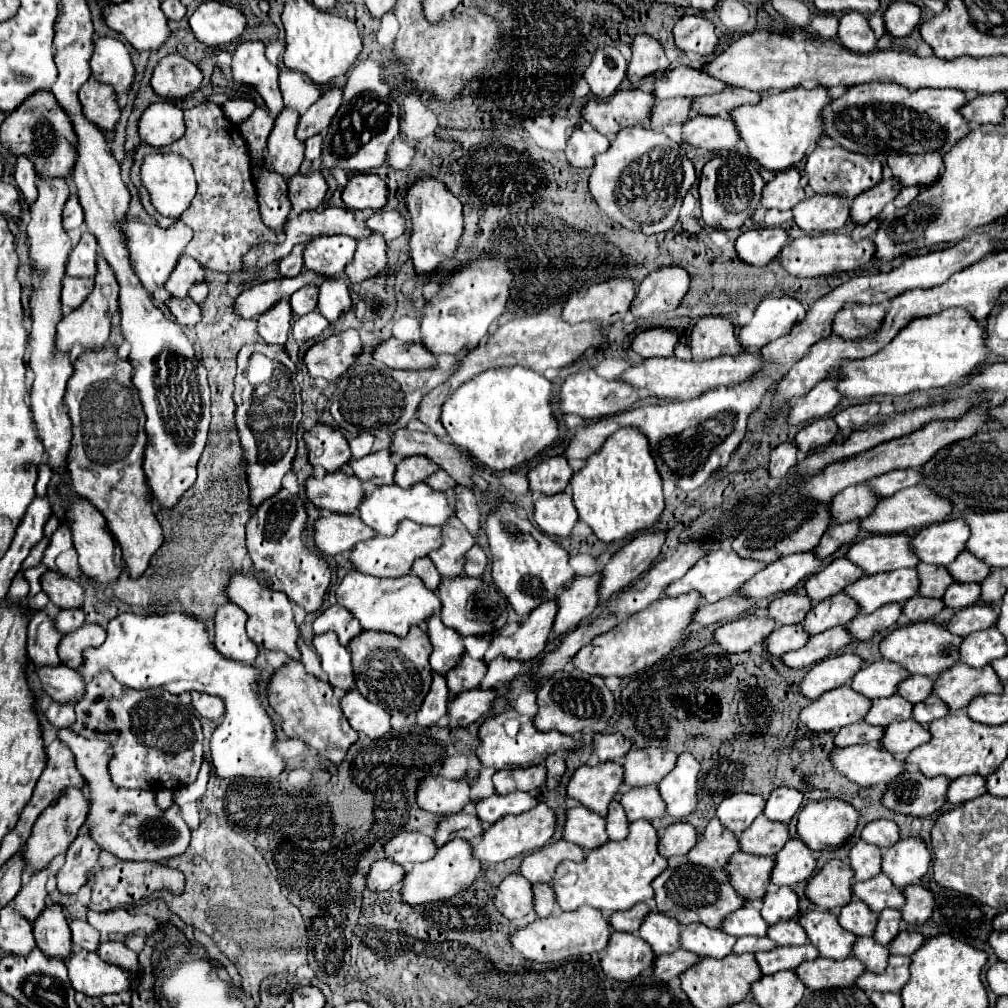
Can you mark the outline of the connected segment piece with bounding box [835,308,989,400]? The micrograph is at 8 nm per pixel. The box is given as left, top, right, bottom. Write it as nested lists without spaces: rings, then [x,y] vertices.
[[[951,308],[951,310],[943,310],[941,314],[935,314],[931,318],[911,320],[903,330],[899,330],[899,334],[881,352],[877,352],[869,358],[845,360],[835,372],[835,376],[839,378],[837,392],[843,398],[861,400],[861,398],[871,398],[875,394],[903,396],[903,394],[909,394],[915,390],[945,388],[945,386],[951,386],[959,380],[967,378],[969,374],[973,374],[979,366],[983,366],[987,362],[987,356],[989,356],[989,350],[983,346],[983,328],[977,326],[977,322],[971,318],[971,314],[967,314],[967,310]]]

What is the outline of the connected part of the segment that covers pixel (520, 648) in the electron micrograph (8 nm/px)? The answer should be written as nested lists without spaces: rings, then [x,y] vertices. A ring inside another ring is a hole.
[[[549,600],[539,604],[517,628],[515,634],[511,636],[495,636],[489,650],[485,652],[483,660],[491,662],[499,654],[513,658],[513,660],[533,660],[539,656],[545,648],[547,636],[553,628],[555,614],[559,610],[557,600]]]

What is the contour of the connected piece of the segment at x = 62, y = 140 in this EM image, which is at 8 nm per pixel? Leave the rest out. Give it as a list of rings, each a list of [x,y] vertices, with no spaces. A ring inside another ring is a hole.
[[[39,90],[31,94],[31,98],[27,98],[23,106],[19,106],[19,110],[13,110],[5,118],[5,122],[1,124],[1,142],[11,154],[27,154],[29,160],[35,164],[37,174],[45,178],[67,176],[69,168],[75,164],[77,138],[71,120],[49,90]]]

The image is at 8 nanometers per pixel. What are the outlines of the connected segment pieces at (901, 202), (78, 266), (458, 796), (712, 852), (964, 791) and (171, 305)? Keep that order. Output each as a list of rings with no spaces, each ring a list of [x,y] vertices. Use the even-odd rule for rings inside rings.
[[[905,186],[901,192],[899,192],[899,196],[895,198],[895,208],[903,208],[903,206],[907,206],[915,196],[919,194],[919,186]]]
[[[85,232],[79,240],[79,244],[71,250],[69,262],[67,262],[67,276],[79,276],[79,278],[95,278],[97,274],[97,254],[99,246],[91,232]]]
[[[441,776],[419,780],[415,794],[419,808],[433,814],[455,814],[471,802],[469,784],[465,780],[449,780]]]
[[[711,818],[703,832],[703,838],[699,838],[697,844],[691,848],[687,860],[703,868],[723,868],[727,864],[727,858],[735,850],[739,850],[739,842],[735,834],[723,830],[719,820]]]
[[[963,776],[949,782],[947,788],[947,802],[963,804],[971,798],[977,798],[985,792],[985,778],[983,776]]]
[[[171,296],[171,298],[165,302],[165,306],[167,306],[167,310],[173,314],[173,318],[175,318],[179,324],[183,324],[183,326],[193,326],[193,324],[199,322],[199,318],[201,318],[199,306],[197,306],[189,296],[185,296],[185,298],[175,298],[175,296]]]

